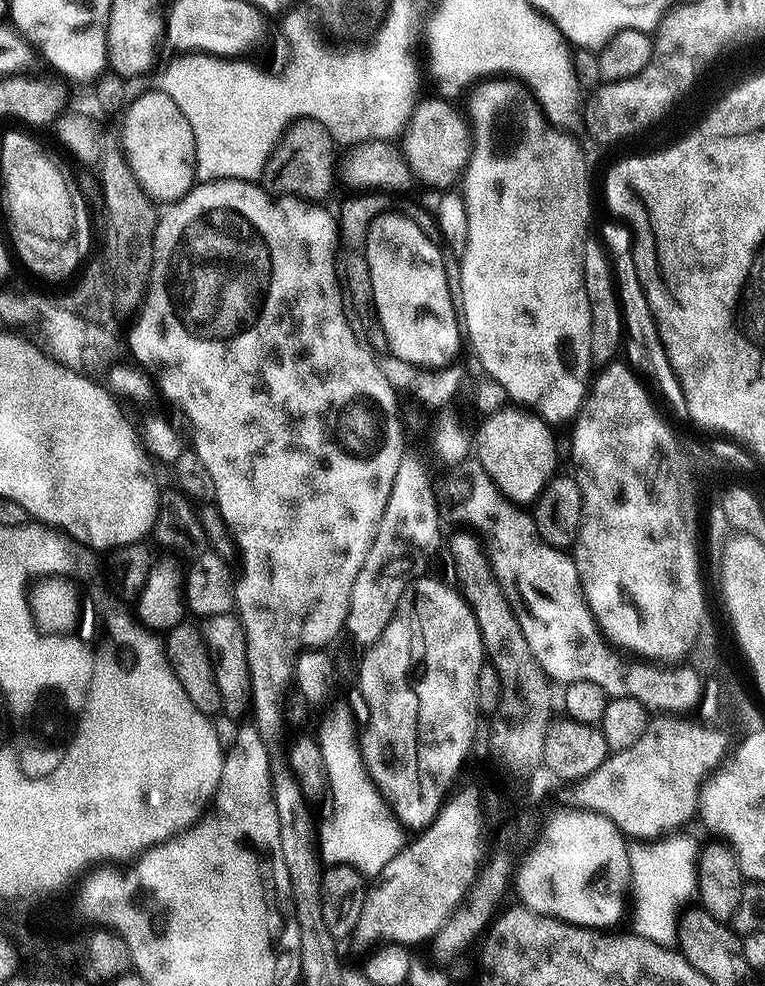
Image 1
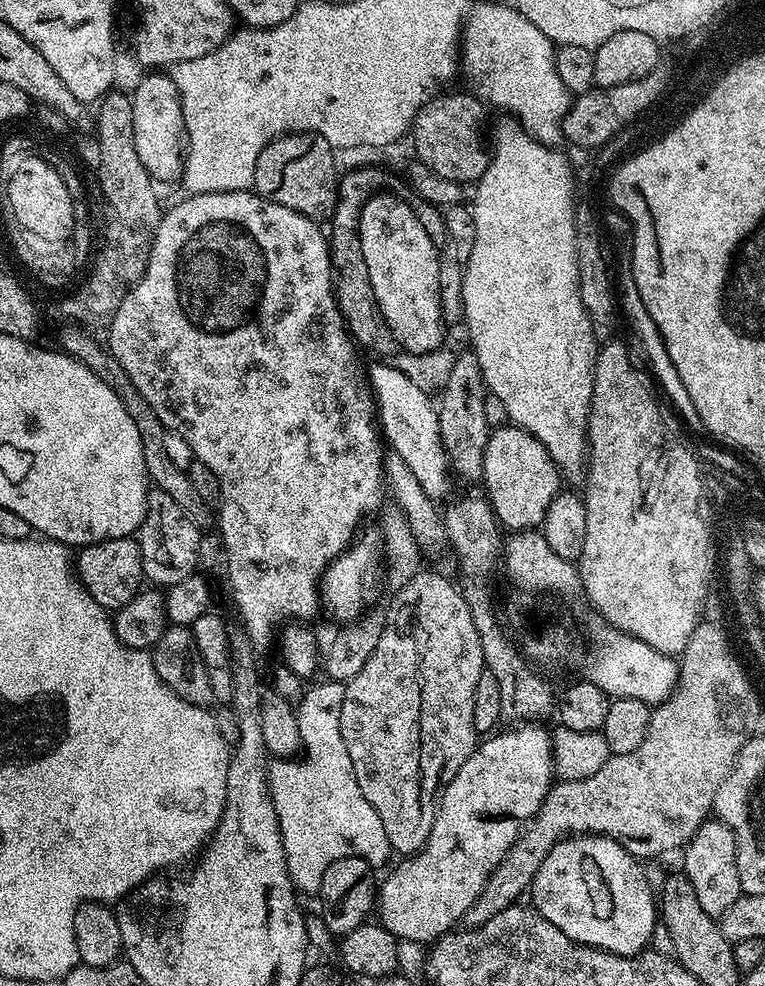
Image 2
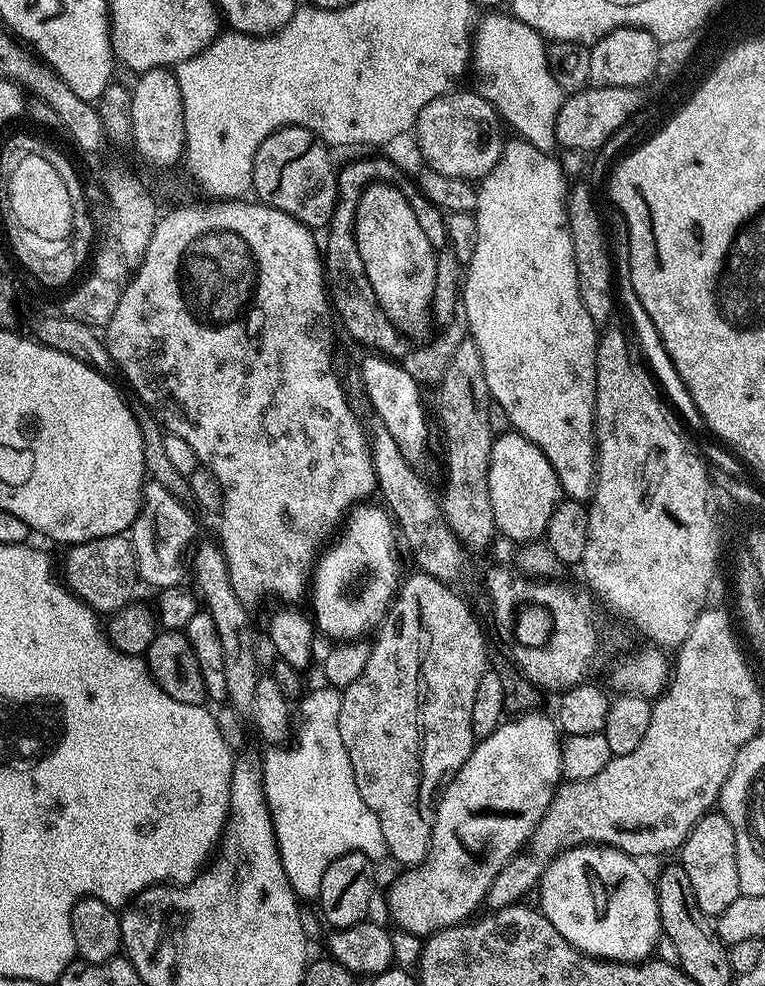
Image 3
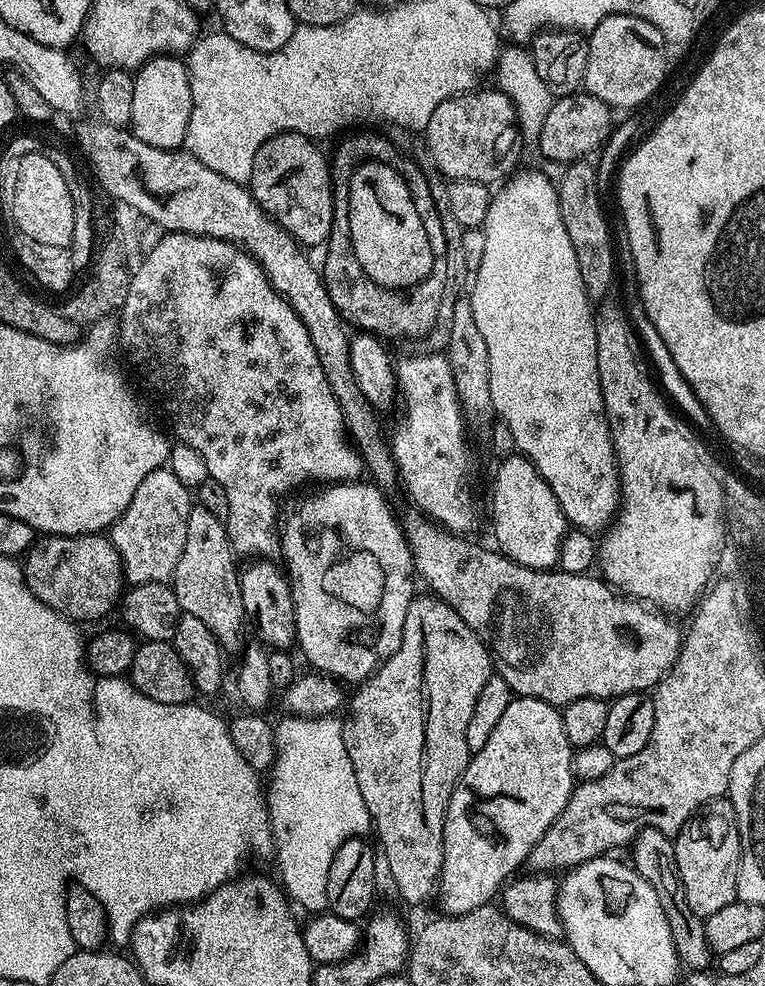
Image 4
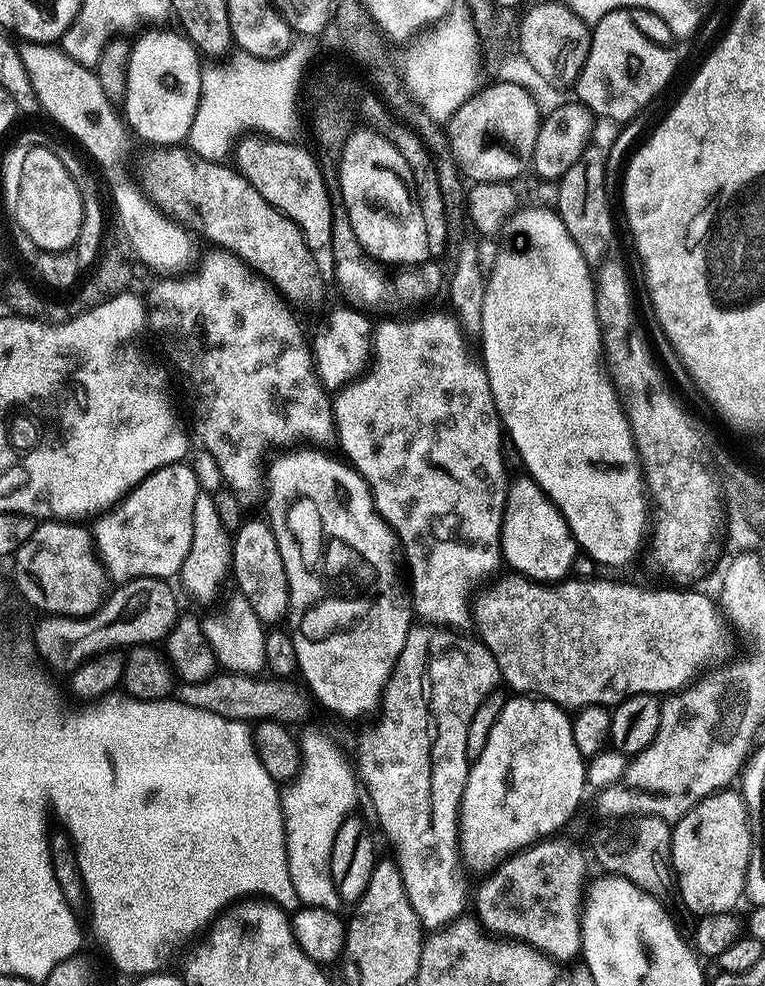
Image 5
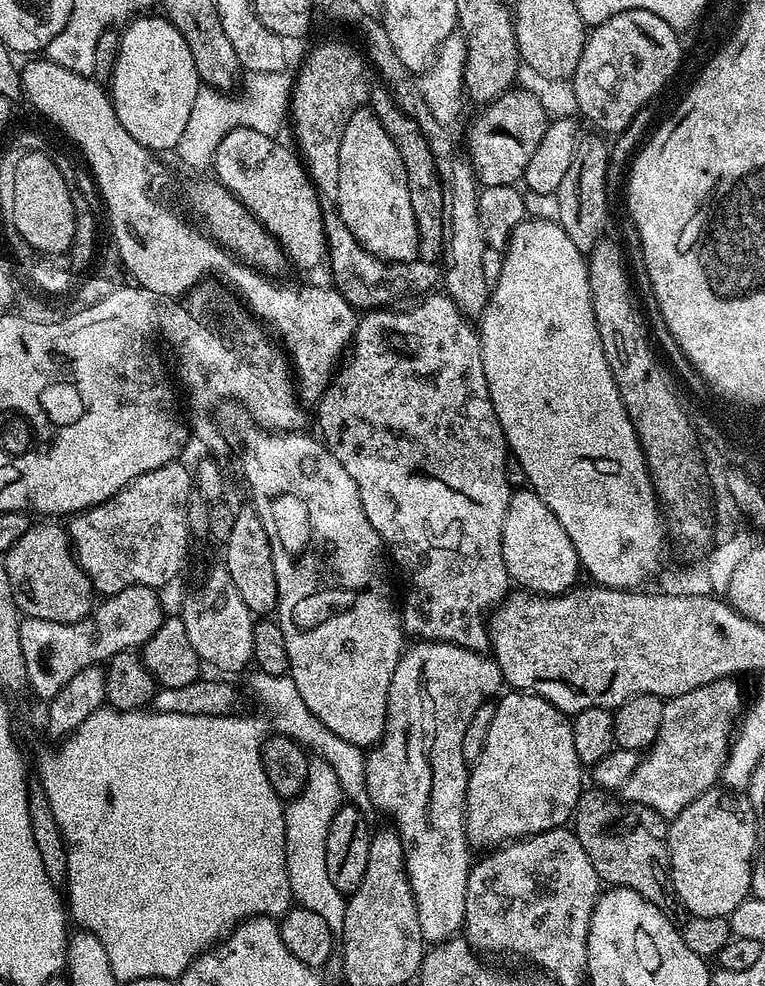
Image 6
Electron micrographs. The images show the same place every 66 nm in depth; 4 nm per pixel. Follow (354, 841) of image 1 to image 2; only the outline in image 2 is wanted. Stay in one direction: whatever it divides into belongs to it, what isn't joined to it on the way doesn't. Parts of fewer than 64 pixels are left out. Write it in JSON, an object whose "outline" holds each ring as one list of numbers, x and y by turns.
{"outline":[[327,679,313,687,311,685,305,691,296,706,303,744,302,755,289,758,275,757,269,761,268,789,272,795,282,834,284,857,292,879,292,887,300,894,319,893,322,874,326,874,326,866,330,866,330,862,338,862,338,858,361,856,367,864,379,866,387,862,388,856,393,855,386,826,378,816,378,810,366,800,366,794,362,794,362,790,358,788,354,764,350,759,346,742,343,741,341,716,342,702,345,701,344,685,343,681]]}

